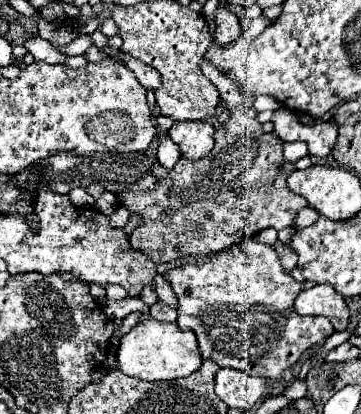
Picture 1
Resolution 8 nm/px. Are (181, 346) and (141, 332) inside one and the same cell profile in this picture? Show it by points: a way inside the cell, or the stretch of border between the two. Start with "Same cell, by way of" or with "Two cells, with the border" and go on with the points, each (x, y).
Same cell, by way of (160, 340)

